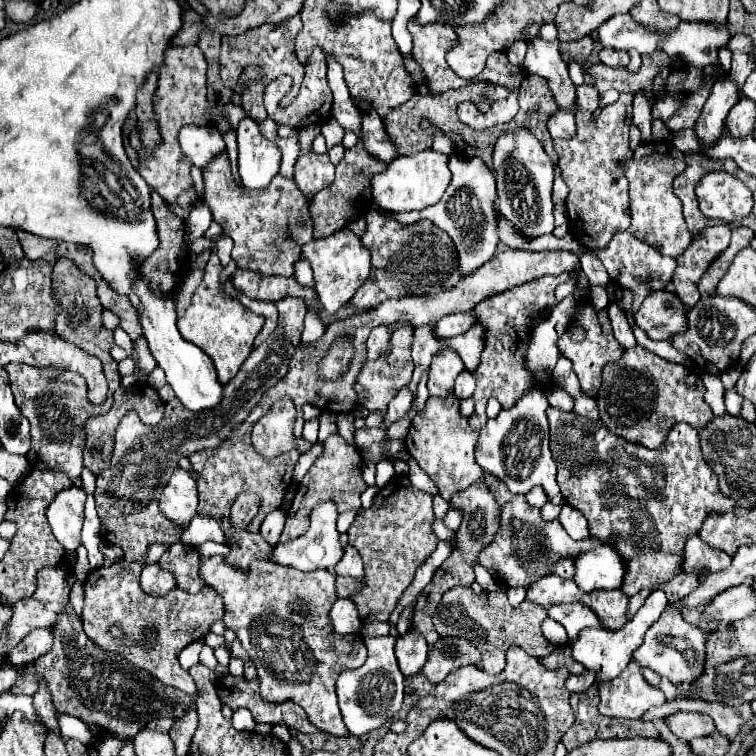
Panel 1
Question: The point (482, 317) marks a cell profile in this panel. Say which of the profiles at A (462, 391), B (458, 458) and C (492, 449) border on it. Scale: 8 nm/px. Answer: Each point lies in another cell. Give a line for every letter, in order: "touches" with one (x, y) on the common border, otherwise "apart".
A: touches (474, 383)
B: touches (470, 426)
C: touches (523, 395)

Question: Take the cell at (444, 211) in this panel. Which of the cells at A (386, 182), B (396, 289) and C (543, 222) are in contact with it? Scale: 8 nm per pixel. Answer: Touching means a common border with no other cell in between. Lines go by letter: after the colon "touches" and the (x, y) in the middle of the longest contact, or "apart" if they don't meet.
A: touches (437, 201)
B: touches (439, 228)
C: touches (496, 187)

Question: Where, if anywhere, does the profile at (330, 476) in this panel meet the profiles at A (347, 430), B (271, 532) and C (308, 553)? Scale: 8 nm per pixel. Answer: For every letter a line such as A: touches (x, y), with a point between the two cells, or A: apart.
A: touches (344, 439)
B: touches (284, 524)
C: touches (309, 520)

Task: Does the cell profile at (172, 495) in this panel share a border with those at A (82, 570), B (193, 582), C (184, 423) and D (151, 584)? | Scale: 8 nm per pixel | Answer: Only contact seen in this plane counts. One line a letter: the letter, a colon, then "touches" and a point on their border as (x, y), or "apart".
A: apart
B: apart
C: touches (161, 493)
D: apart

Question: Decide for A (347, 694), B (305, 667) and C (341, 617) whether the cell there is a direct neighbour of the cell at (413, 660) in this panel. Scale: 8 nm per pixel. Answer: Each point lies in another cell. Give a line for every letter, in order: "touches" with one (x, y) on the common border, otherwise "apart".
A: touches (397, 659)
B: apart
C: apart

